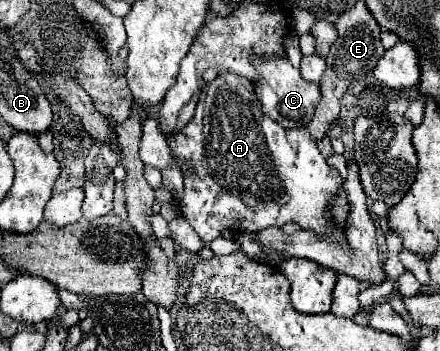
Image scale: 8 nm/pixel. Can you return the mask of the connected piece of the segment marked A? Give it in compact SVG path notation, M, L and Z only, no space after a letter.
M222 73L208 83L194 119L184 131L170 135L168 145L178 159L188 159L196 167L196 177L184 177L180 211L204 243L216 239L222 227L258 233L288 221L344 241L328 213L328 203L342 185L340 173L326 163L306 129L284 129L262 113L248 79Z

